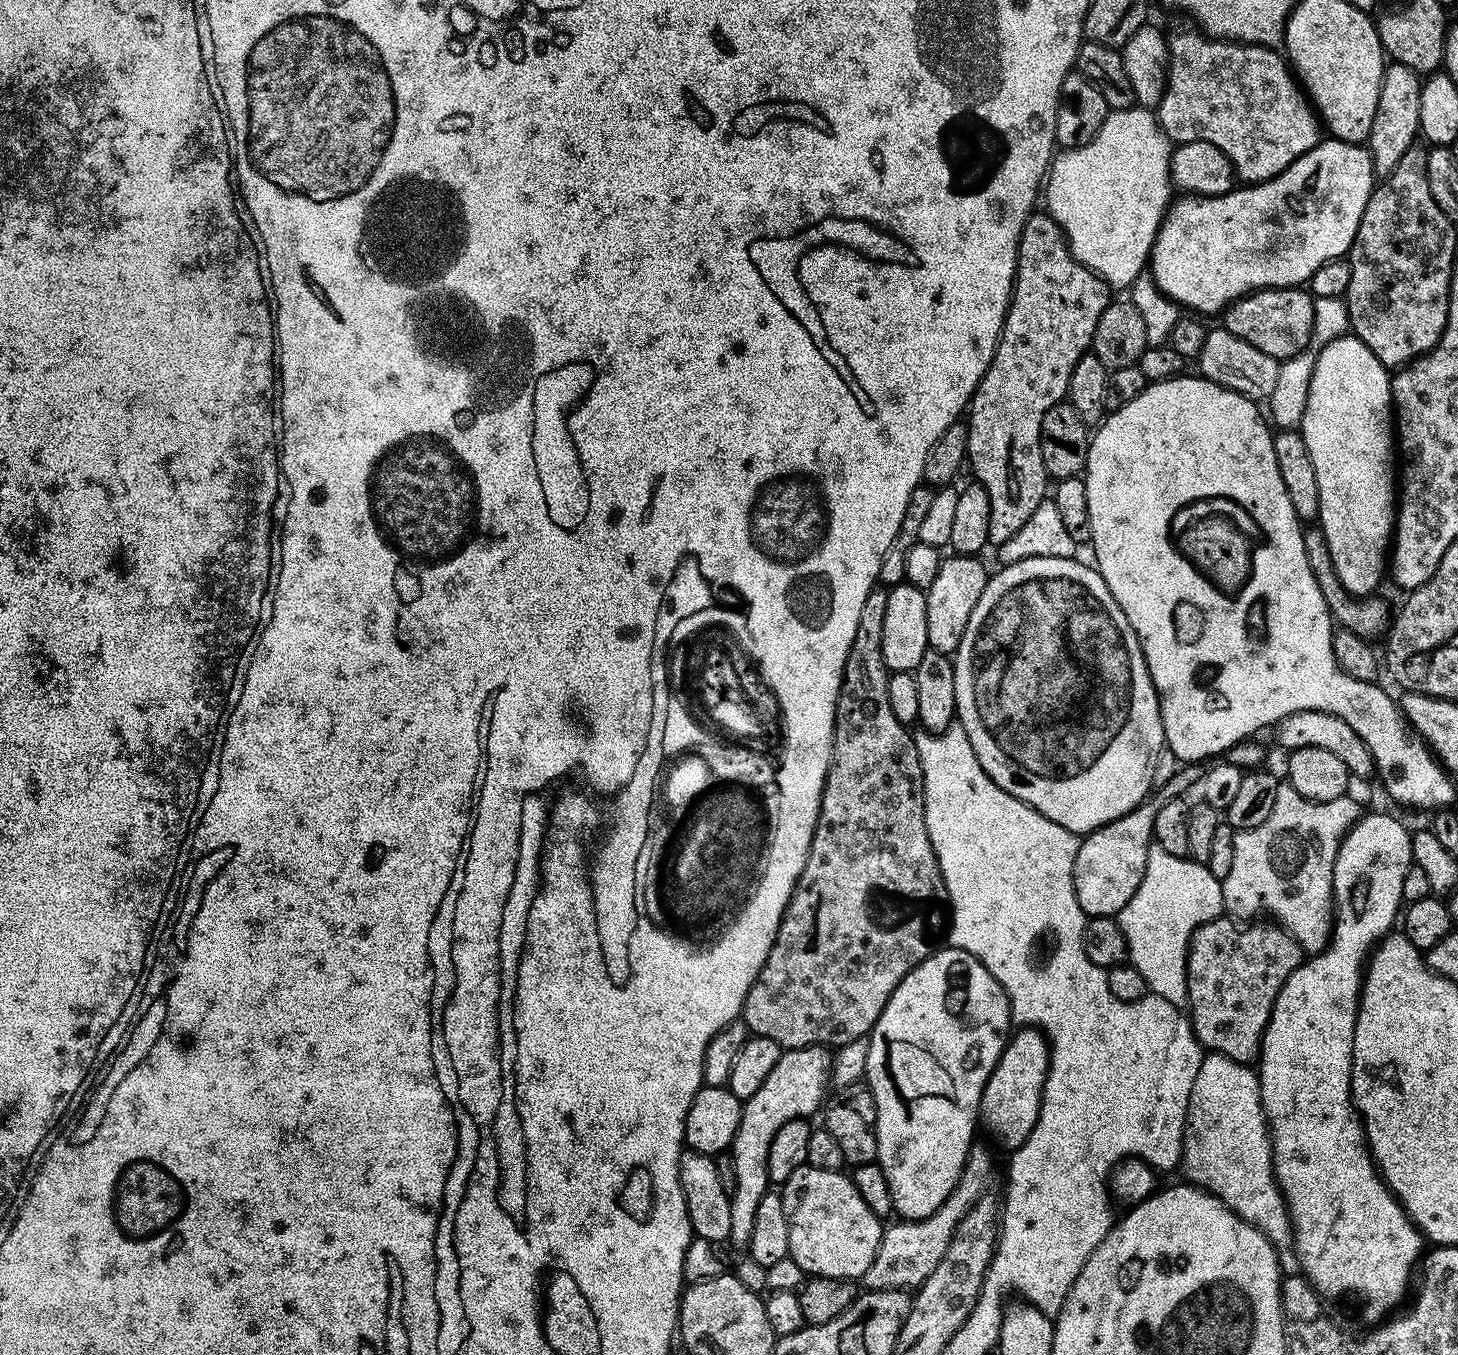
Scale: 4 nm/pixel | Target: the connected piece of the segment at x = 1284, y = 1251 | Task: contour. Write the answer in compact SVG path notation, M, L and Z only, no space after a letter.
M1220 1052L1201 1055L1198 1074L1194 1078L1194 1090L1190 1090L1188 1124L1184 1128L1183 1172L1183 1179L1187 1183L1217 1196L1235 1216L1241 1216L1247 1224L1253 1224L1270 1241L1284 1276L1295 1276L1301 1271L1292 1218L1284 1194L1280 1191L1280 1183L1276 1180L1276 1169L1272 1165L1272 1138L1268 1119L1264 1117L1264 1107L1260 1104L1260 1078L1249 1065L1234 1062L1234 1058L1226 1058Z

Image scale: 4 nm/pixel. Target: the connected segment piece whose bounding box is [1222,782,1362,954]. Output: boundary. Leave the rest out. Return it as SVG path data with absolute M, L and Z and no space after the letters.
M1281 783L1270 818L1266 818L1262 826L1254 826L1254 830L1236 832L1234 835L1234 866L1230 866L1230 874L1226 874L1222 881L1225 909L1236 918L1256 918L1259 917L1256 916L1259 912L1265 912L1268 915L1265 917L1271 918L1284 931L1290 933L1305 953L1315 954L1328 947L1334 919L1334 862L1344 835L1362 815L1359 802L1351 800L1350 797L1351 795L1345 794L1330 802L1307 800L1302 798L1302 794L1298 794L1298 790L1294 790L1291 784Z

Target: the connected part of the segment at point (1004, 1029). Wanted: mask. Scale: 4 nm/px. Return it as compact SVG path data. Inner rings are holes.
M951 946L942 948L933 951L932 955L925 958L918 967L910 970L906 978L902 978L894 994L890 994L890 1002L886 1002L886 1010L882 1010L878 1022L872 1027L868 1036L866 1083L874 1094L874 1102L878 1110L878 1126L876 1127L878 1130L878 1162L882 1170L886 1170L886 1182L890 1182L890 1194L894 1194L895 1215L905 1220L921 1220L934 1214L934 1210L938 1210L938 1206L942 1206L942 1202L946 1202L948 1195L955 1190L956 1183L963 1174L968 1152L974 1145L972 1135L975 1134L976 1128L978 1132L982 1090L990 1074L996 1069L996 1063L1000 1060L1002 1050L1010 1039L1008 1024L1013 1023L1008 995L1004 993L1004 987L996 981L994 974L990 974L990 970L986 970L986 966L982 966L982 962L978 962L969 952Z

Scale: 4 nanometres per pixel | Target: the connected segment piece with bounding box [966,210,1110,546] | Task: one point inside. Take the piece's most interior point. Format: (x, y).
(1056, 302)

